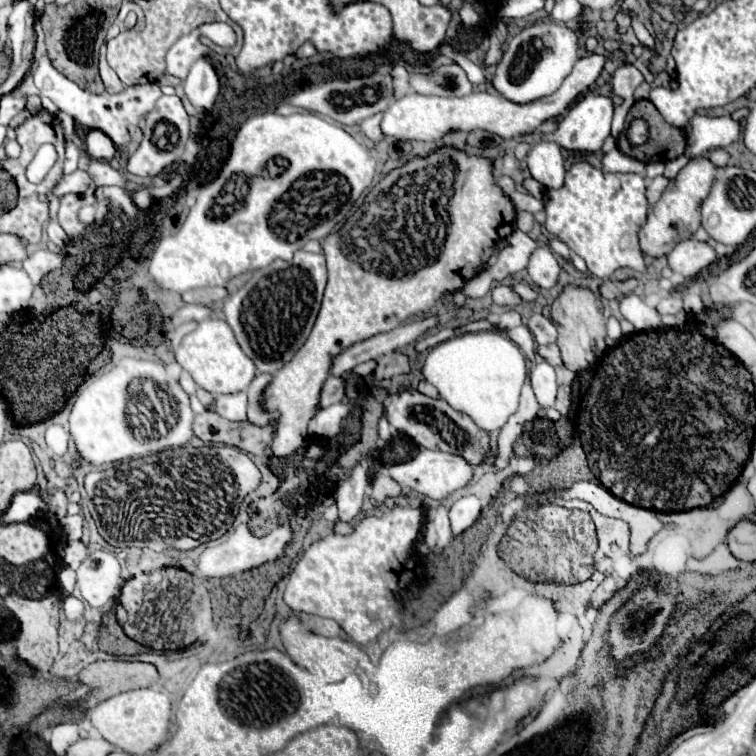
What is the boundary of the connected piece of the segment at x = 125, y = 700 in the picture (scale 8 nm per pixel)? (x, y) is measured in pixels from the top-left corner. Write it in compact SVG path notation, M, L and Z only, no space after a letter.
M134 689L98 703L92 711L88 711L88 717L108 743L130 755L144 755L154 751L168 737L170 699L156 689Z

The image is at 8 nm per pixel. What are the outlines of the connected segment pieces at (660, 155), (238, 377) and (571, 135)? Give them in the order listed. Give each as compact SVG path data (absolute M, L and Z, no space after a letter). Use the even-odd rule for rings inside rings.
M640 99L636 101L628 111L628 121L634 117L644 117L650 125L650 139L642 147L632 147L624 137L616 139L618 149L626 153L628 157L640 159L644 163L648 161L662 161L668 163L686 151L686 135L680 127L674 127L664 121L660 111L654 107L652 101ZM658 137L658 139L656 139Z
M206 319L192 333L188 333L176 349L176 361L192 375L192 379L212 395L246 391L256 375L256 365L232 335L232 329L224 319Z
M588 93L582 99L578 99L566 113L566 117L558 123L558 127L552 133L546 133L546 141L554 141L566 151L582 151L582 153L596 153L602 149L604 139L610 135L610 121L612 121L614 105L610 97L602 97L596 93Z

